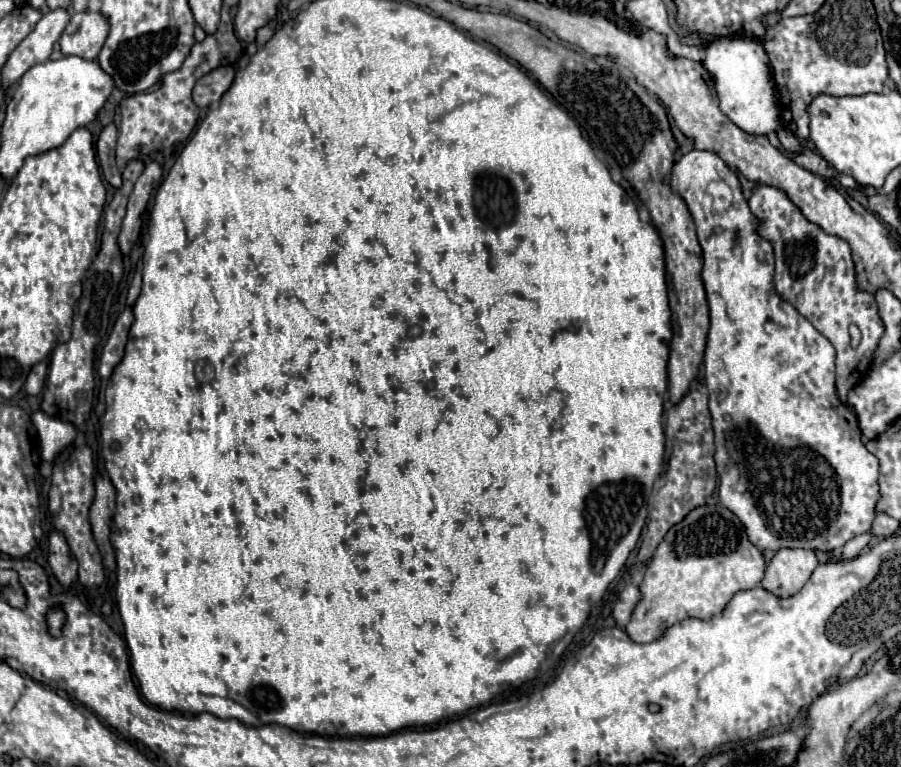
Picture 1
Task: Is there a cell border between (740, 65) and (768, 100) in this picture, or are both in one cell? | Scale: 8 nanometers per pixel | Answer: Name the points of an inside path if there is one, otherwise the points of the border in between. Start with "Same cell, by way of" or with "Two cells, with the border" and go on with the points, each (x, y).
Same cell, by way of (746, 86)

